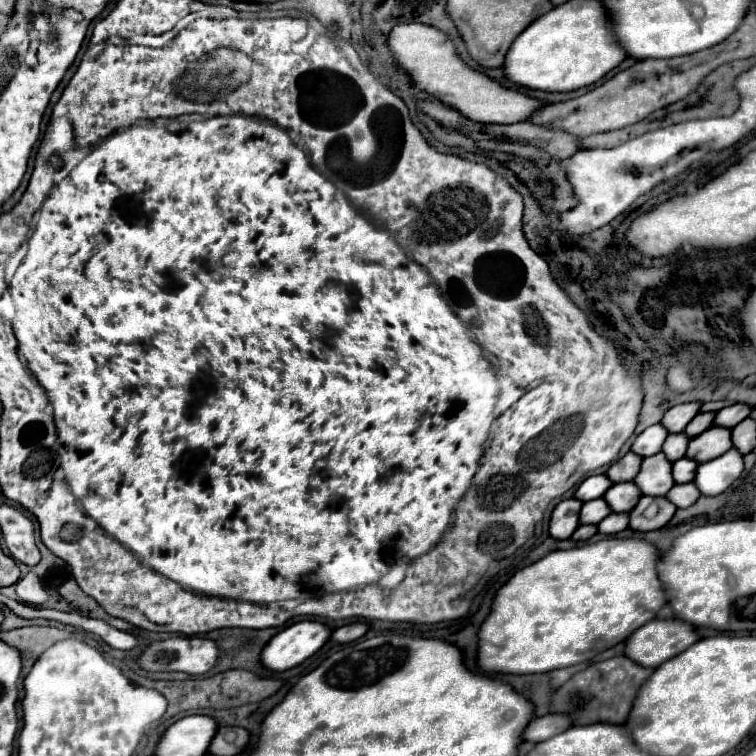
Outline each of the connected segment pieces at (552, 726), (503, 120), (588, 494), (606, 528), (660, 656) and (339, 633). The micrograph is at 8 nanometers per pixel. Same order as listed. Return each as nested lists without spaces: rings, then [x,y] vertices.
[[[547,714],[541,718],[533,718],[533,724],[525,728],[525,742],[543,742],[555,734],[565,732],[571,726],[571,720],[561,714]]]
[[[399,24],[387,38],[387,46],[395,58],[395,64],[405,70],[415,88],[437,98],[445,106],[457,110],[471,122],[481,124],[515,124],[527,120],[535,110],[545,106],[543,102],[515,92],[513,88],[503,88],[495,80],[463,64],[457,56],[453,42],[437,28],[427,24]]]
[[[589,476],[581,482],[581,486],[577,488],[575,492],[575,498],[581,500],[581,502],[589,502],[589,500],[595,500],[595,498],[601,498],[607,490],[609,490],[611,482],[607,476]]]
[[[613,512],[613,514],[609,514],[605,520],[601,520],[601,522],[597,524],[597,528],[599,528],[601,534],[617,534],[617,532],[625,530],[627,524],[629,524],[627,514],[615,514],[615,512]]]
[[[651,620],[625,642],[625,656],[643,668],[657,668],[665,660],[695,644],[699,634],[683,620]]]
[[[347,624],[347,626],[341,626],[337,630],[331,632],[331,640],[337,642],[337,644],[347,644],[347,642],[353,642],[357,638],[361,638],[365,634],[367,626],[365,624]]]

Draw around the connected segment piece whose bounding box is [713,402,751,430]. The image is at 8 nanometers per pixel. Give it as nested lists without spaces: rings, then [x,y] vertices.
[[[737,402],[737,404],[733,404],[733,406],[727,406],[727,408],[719,410],[719,412],[715,414],[713,426],[723,426],[723,428],[729,428],[729,430],[731,430],[731,428],[737,426],[741,420],[745,420],[745,418],[749,416],[749,412],[751,412],[751,408],[749,408],[747,404]]]

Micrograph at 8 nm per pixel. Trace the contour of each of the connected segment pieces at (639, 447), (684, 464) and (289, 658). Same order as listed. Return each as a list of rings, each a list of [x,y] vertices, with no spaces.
[[[653,424],[653,426],[645,428],[645,430],[635,438],[635,442],[633,442],[633,446],[631,446],[631,452],[635,452],[637,456],[643,456],[643,458],[653,456],[653,454],[661,452],[661,446],[663,446],[665,438],[667,438],[665,428],[663,428],[661,424]]]
[[[681,458],[681,460],[673,462],[673,480],[675,480],[675,484],[693,482],[695,470],[697,470],[697,462],[693,462],[689,458]]]
[[[295,622],[277,632],[261,650],[261,664],[271,672],[285,672],[313,656],[329,640],[329,628],[319,622]]]

